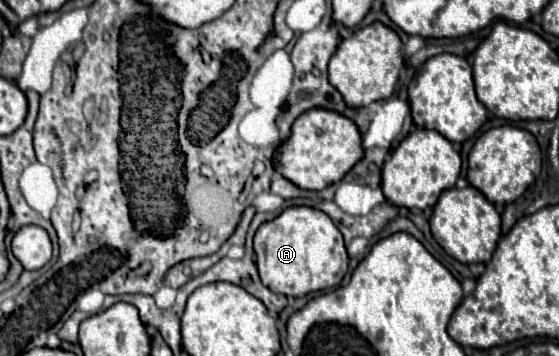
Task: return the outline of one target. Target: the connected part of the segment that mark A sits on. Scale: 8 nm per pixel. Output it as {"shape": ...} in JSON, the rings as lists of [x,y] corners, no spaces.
{"shape":[[[289,207],[277,219],[263,223],[255,235],[255,255],[263,285],[285,297],[333,289],[341,283],[349,265],[341,231],[323,211],[313,207]]]}

